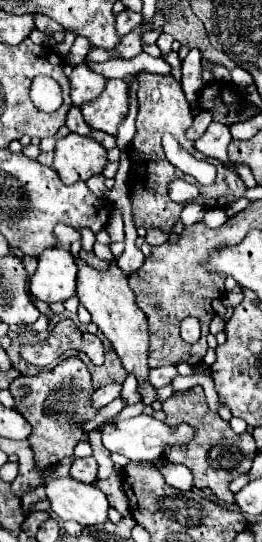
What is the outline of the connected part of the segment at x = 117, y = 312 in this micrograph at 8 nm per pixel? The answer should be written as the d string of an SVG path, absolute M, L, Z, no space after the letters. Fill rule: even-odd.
M76 258L78 266L78 280L76 280L76 296L82 306L88 308L92 314L92 322L98 324L98 328L104 332L104 336L110 340L114 352L122 360L122 366L128 374L134 374L138 380L138 392L142 396L142 402L150 406L152 402L158 400L156 388L148 382L148 320L144 312L136 306L134 302L134 292L128 288L128 278L126 274L118 268L116 262L108 266L108 270L94 270L88 266L82 258Z

